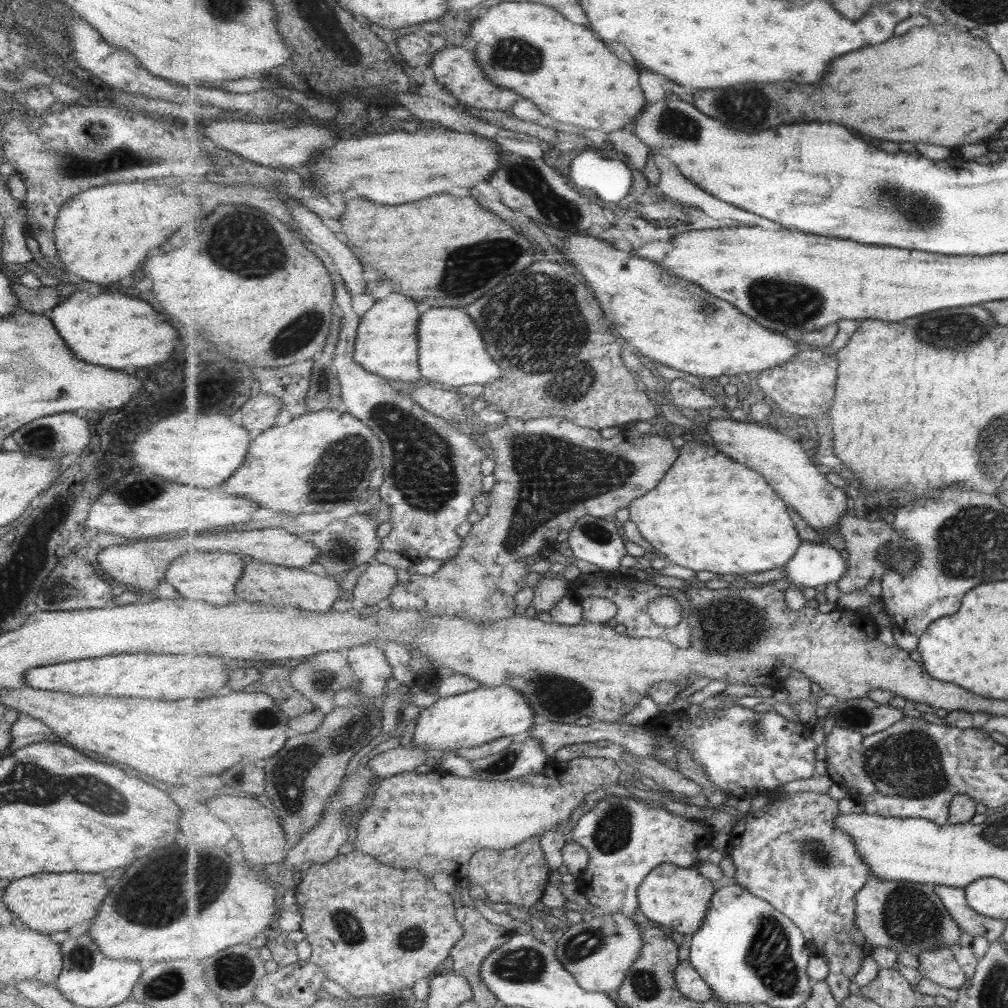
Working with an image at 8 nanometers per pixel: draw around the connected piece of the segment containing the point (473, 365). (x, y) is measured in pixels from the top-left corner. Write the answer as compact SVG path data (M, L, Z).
M431 307L421 315L419 335L420 370L426 379L459 388L469 384L486 386L504 377L503 370L491 358L479 328L461 308Z

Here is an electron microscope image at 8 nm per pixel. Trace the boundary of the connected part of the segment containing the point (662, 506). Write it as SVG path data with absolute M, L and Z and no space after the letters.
M683 437L680 455L653 492L637 498L628 508L633 521L651 546L666 556L668 562L691 570L707 570L716 574L750 574L785 568L799 552L802 540L788 505L777 495L768 479L752 467L735 462L717 447Z

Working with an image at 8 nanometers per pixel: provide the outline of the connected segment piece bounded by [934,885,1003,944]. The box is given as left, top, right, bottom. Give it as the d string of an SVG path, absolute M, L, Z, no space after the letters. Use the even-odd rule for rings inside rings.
M935 885L934 891L940 895L949 913L957 920L957 925L971 936L983 936L989 944L998 940L1003 932L999 920L981 916L969 904L966 890L944 885Z

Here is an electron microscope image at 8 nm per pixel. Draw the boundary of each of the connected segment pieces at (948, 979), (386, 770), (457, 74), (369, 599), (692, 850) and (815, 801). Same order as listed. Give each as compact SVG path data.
M942 946L919 956L922 977L951 990L963 990L969 979L951 948Z
M414 745L397 746L375 755L371 760L365 761L365 765L370 766L377 776L387 778L405 771L414 771L417 766L423 764L429 758L429 752L421 750Z
M448 46L434 54L432 64L437 82L450 91L457 100L457 104L469 106L470 108L479 108L487 110L505 110L511 111L513 105L522 98L515 90L503 88L494 84L491 78L485 74L485 71L477 62L476 51L471 48Z
M374 561L368 564L357 580L353 596L368 606L387 600L398 585L397 568Z
M609 793L583 814L572 829L570 840L581 844L590 855L589 867L575 882L591 904L588 915L603 917L622 913L639 917L638 892L645 878L657 866L669 862L677 867L697 869L701 850L713 842L715 832L706 820L699 823L696 819L673 815L665 807L657 809L648 801Z
M793 792L789 799L770 799L758 811L744 816L731 832L728 854L736 868L733 880L788 915L801 927L815 953L829 959L830 973L826 981L831 993L841 1004L851 996L849 985L861 970L863 960L872 956L876 946L868 941L855 923L858 906L856 894L868 885L873 871L869 862L861 859L861 852L857 851L857 840L853 839L852 834L847 834L836 826L836 818L839 816L839 800L834 800L829 794Z

